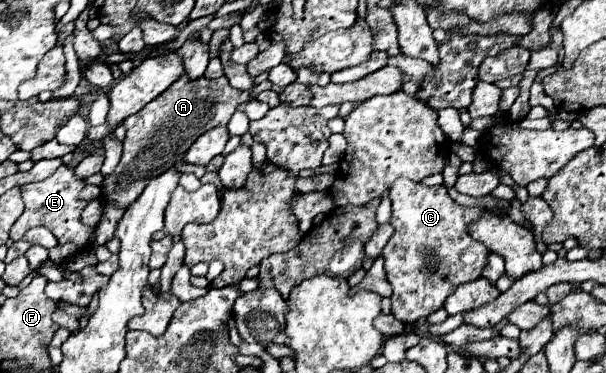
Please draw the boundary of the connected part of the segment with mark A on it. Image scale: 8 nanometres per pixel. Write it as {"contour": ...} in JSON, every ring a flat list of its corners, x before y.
{"contour":[[182,75,162,95,158,95,158,99,152,99,148,105,144,105,144,109,124,119,124,153,116,171,108,177,102,177,102,173,94,173,84,181,104,185,102,195,106,195,112,203,120,207,128,207,144,191,150,177,160,175,162,171,166,171,166,167,172,167,178,155,182,155,204,131,216,125,228,125,236,107,248,101,248,97,250,89,234,89,230,87,226,77,216,81,210,81,206,77,190,81,188,75]]}

